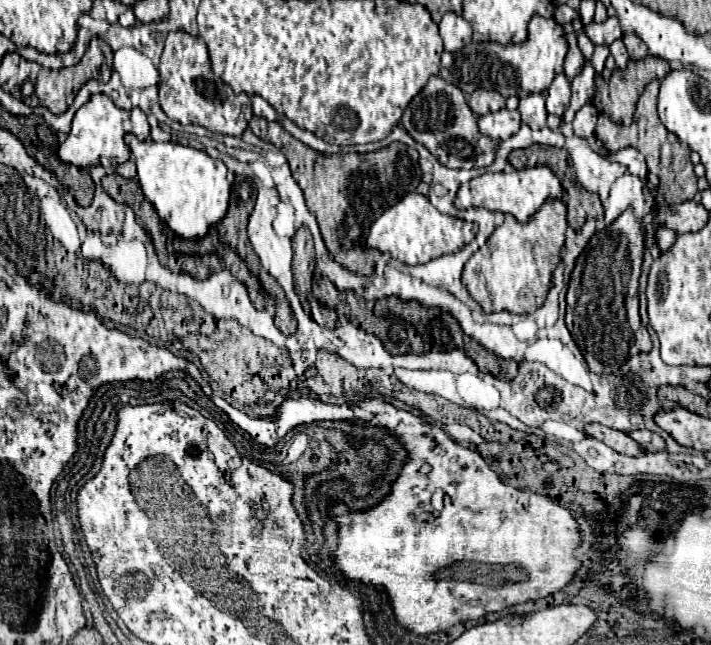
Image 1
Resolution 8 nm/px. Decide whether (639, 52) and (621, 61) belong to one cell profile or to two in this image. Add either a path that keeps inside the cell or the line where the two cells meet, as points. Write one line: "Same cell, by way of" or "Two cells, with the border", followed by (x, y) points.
Two cells, with the border (622, 39), (623, 43), (625, 44), (625, 47), (627, 47), (627, 51), (629, 52), (630, 60)

